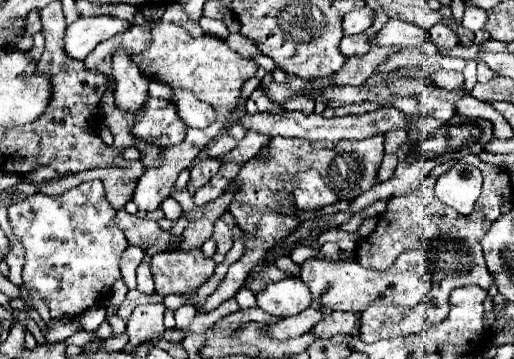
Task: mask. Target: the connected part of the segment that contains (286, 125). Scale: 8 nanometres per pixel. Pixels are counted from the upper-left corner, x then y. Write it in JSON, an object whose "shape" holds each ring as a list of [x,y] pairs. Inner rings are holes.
{"shape":[[[380,108],[376,112],[368,112],[362,116],[344,116],[344,118],[324,118],[320,114],[302,114],[302,112],[288,112],[282,110],[280,114],[246,114],[242,118],[242,124],[248,130],[256,130],[262,134],[270,134],[270,136],[292,136],[292,138],[304,138],[310,142],[316,140],[328,140],[328,142],[338,142],[338,140],[362,140],[374,134],[384,134],[390,128],[408,128],[408,120],[406,116],[396,110],[396,108]]]}

